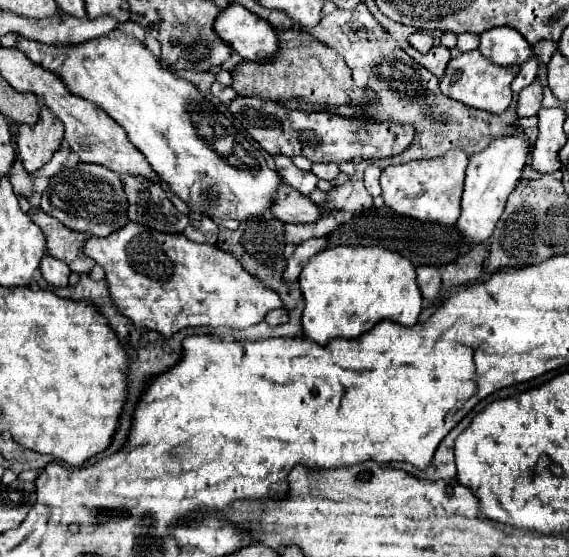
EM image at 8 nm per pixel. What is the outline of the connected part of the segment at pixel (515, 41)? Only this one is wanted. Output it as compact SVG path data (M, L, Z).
M496 27L480 35L480 53L494 65L520 65L532 57L532 47L516 29Z

